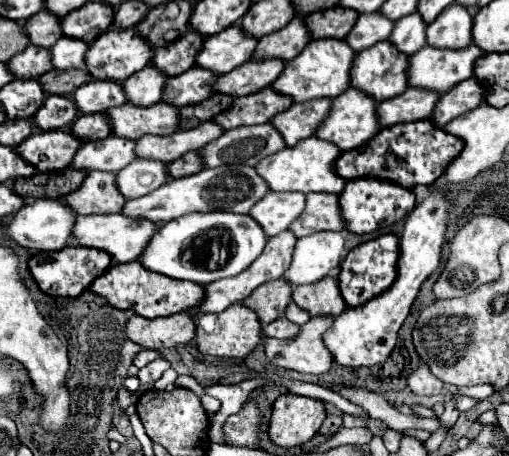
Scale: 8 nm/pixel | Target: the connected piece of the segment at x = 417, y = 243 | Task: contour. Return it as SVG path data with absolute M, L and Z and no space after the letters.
M431 190L425 202L421 202L407 218L403 236L399 242L399 260L397 260L397 280L387 288L387 292L371 298L359 308L347 308L343 314L339 314L331 328L323 334L323 344L331 352L333 360L341 366L375 366L383 364L397 342L397 332L403 324L403 320L409 314L409 308L421 288L421 284L427 280L427 276L439 266L441 260L441 244L445 238L447 228L447 214L451 210L451 204L447 202L445 194L439 190Z

